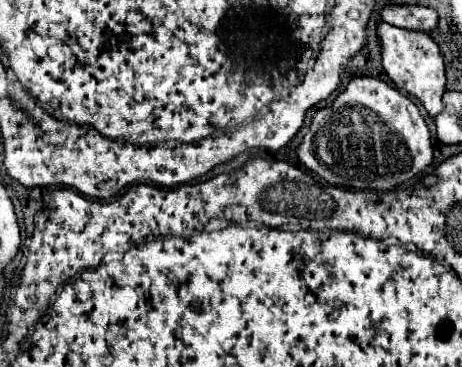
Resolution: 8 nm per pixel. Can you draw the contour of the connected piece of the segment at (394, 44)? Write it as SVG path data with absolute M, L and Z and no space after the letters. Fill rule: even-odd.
M378 20L376 34L380 38L380 56L382 66L396 88L416 96L422 106L428 110L430 116L442 112L442 94L446 90L446 76L444 76L444 60L440 54L438 44L430 38L430 34L414 32L414 30L400 30L396 26L388 26L386 22Z

